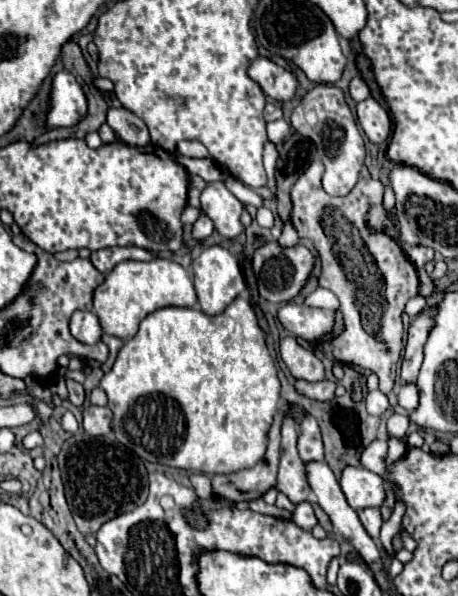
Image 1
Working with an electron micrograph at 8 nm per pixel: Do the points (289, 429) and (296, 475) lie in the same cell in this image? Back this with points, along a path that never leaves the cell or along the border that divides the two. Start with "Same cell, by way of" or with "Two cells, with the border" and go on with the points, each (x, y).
Same cell, by way of (295, 458)

